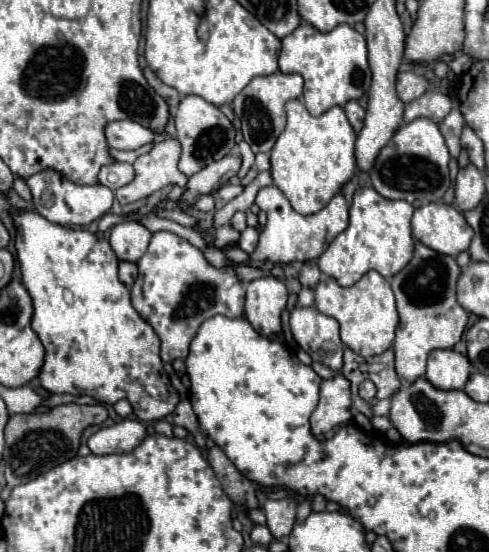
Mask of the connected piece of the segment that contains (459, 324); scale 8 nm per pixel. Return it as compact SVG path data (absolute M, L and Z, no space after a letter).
M421 242L415 244L413 260L395 274L389 284L397 298L399 326L395 332L395 372L401 380L415 382L425 376L425 362L431 350L451 350L463 336L467 326L467 312L457 302L455 284L459 278L459 266L453 256L439 254Z

